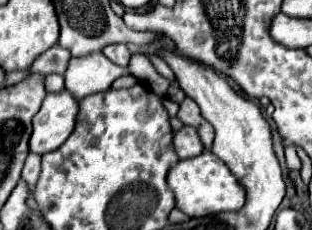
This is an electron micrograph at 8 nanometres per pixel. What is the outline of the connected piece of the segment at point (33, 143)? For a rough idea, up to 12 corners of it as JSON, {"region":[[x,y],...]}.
{"region":[[49,93],[33,117],[29,151],[59,149],[75,127],[77,101]]}

